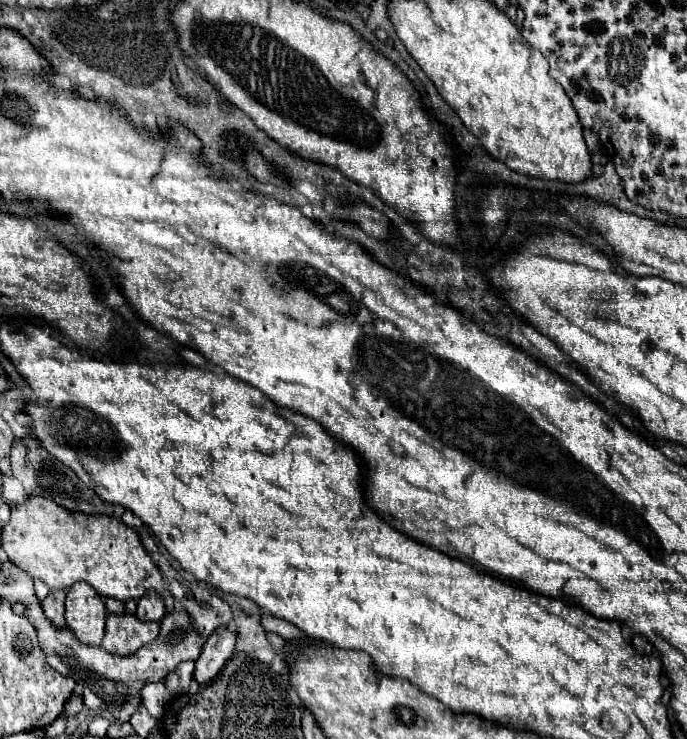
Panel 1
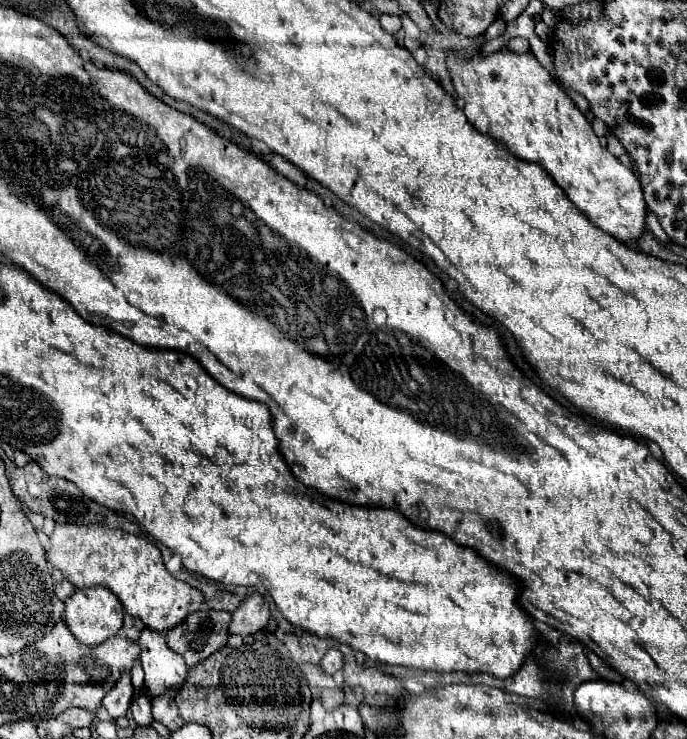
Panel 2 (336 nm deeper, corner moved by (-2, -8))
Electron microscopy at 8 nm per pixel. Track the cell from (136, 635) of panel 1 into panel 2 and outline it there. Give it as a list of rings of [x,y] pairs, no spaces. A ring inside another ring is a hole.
[[[124,671],[116,681],[116,685],[110,689],[110,693],[104,697],[104,707],[114,721],[128,713],[128,701],[132,701],[132,693],[134,693],[134,687],[132,687],[130,673]]]

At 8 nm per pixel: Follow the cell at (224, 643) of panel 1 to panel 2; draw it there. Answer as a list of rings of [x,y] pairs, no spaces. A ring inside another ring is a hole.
[[[250,595],[242,601],[242,605],[232,613],[232,623],[228,627],[230,635],[252,635],[256,631],[260,631],[270,619],[270,611],[268,611],[268,603],[258,595]]]

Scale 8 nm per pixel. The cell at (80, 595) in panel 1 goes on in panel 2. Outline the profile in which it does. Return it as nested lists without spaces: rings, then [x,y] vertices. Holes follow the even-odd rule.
[[[106,587],[78,589],[72,597],[64,601],[64,605],[66,605],[66,625],[72,631],[72,635],[84,645],[98,645],[108,637],[114,637],[122,629],[124,607],[120,605],[118,597]]]

